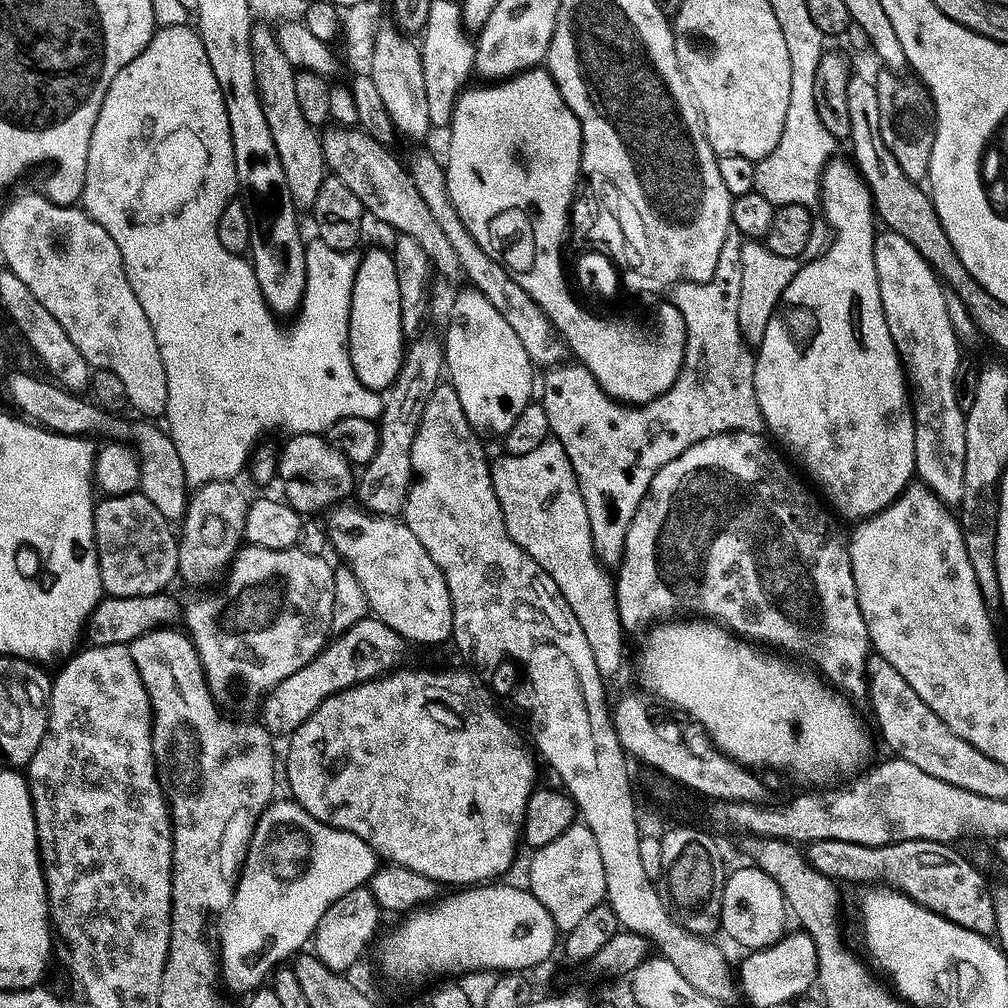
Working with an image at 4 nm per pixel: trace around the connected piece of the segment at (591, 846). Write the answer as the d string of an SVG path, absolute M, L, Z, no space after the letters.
M574 823L557 841L539 849L533 856L536 857L528 868L527 883L534 898L538 898L538 902L550 910L550 918L554 918L561 933L572 932L581 925L582 918L594 910L594 906L605 903L608 891L602 853L598 851L594 834L583 823Z

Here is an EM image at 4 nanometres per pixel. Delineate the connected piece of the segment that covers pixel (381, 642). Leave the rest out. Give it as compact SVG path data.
M367 618L350 631L333 639L315 660L268 694L263 701L264 727L275 739L289 739L330 697L367 681L379 679L397 669L406 649L407 642L388 625L384 625L377 618Z

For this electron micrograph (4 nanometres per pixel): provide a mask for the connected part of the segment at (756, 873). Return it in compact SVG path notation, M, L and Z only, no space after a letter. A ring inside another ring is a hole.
M747 866L741 872L736 872L727 877L724 886L724 905L722 906L723 935L728 935L736 944L748 948L744 950L759 950L773 948L779 940L784 939L790 911L784 892L761 869L755 866Z

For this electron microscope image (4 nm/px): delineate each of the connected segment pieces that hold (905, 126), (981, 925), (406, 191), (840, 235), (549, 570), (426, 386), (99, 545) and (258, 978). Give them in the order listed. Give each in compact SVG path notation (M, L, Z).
M888 70L881 71L880 80L875 81L878 90L878 106L882 110L882 142L894 154L898 166L906 173L910 182L923 185L930 174L930 162L934 154L933 139L928 134L926 114L930 110L930 100L927 95L920 96L922 88L915 79L900 80L899 75Z
M818 840L807 847L806 859L813 869L837 883L868 884L864 886L883 886L898 891L971 933L993 937L997 933L997 920L991 893L979 870L956 850L951 845L921 840L886 847Z
M332 126L323 133L322 139L329 173L341 179L358 196L365 213L371 219L373 216L374 219L389 224L396 234L416 238L437 273L440 271L444 276L461 275L458 254L454 254L454 246L450 246L442 226L434 222L430 206L426 206L422 194L418 194L418 186L414 186L411 171L405 165L403 168L392 153L384 152L375 135L364 130L353 130L348 126Z
M836 158L824 169L824 176L820 179L822 209L824 208L824 216L829 224L827 227L834 233L834 239L817 260L807 261L797 271L792 277L790 286L785 290L782 303L776 315L772 317L770 326L764 335L764 343L758 348L756 393L767 431L769 433L772 431L800 459L799 467L801 469L804 467L812 475L811 483L821 493L824 491L828 495L827 503L841 517L844 515L846 519L852 520L851 522L863 522L872 516L877 516L879 512L885 512L908 489L909 484L913 483L916 476L916 414L910 403L910 385L906 379L906 369L900 363L900 355L894 346L894 338L890 338L890 326L886 322L886 314L882 306L882 290L878 286L878 266L874 266L878 217L867 184L849 161L848 164Z
M555 438L549 439L548 443L542 446L538 446L531 454L525 456L505 455L503 459L498 462L495 461L492 481L494 482L494 490L498 494L498 502L502 506L506 530L510 534L510 538L514 538L514 542L518 542L518 546L522 546L522 550L526 550L526 554L530 554L530 558L534 558L534 562L538 562L538 566L542 566L542 570L546 570L546 574L550 574L550 578L554 578L558 590L562 590L562 598L566 598L566 602L570 604L570 610L574 612L574 618L578 618L579 625L586 632L586 642L590 642L590 650L594 650L594 662L598 662L598 670L604 675L605 681L612 682L612 679L624 668L624 636L626 637L626 630L620 625L620 612L616 609L616 586L613 577L610 578L604 573L607 572L605 565L600 563L600 557L596 555L594 550L590 514L586 514L586 502L582 498L582 490L574 466L570 462L564 447Z
M419 335L407 347L399 378L382 394L385 410L379 423L379 450L373 453L366 472L361 473L356 491L356 498L360 500L358 502L365 504L367 511L374 515L399 517L415 481L412 456L414 442L424 420L426 406L442 382L441 374L444 374L446 368L443 341L439 337L436 339L426 335Z
M132 493L128 496L105 497L97 503L95 512L96 549L99 550L99 566L102 574L104 593L109 598L132 599L150 597L165 593L168 587L179 577L180 544L177 533L174 534L171 521L155 509L145 495Z
M291 798L279 800L268 805L254 830L254 838L248 847L248 861L236 884L232 907L222 916L224 925L220 928L220 944L218 940L223 983L225 980L228 984L251 990L263 985L260 983L268 971L271 973L277 966L303 953L313 943L322 918L326 918L334 904L346 898L346 894L371 885L378 871L377 854L371 846L362 842L362 838L340 832L331 824L318 822L318 818L311 816Z

